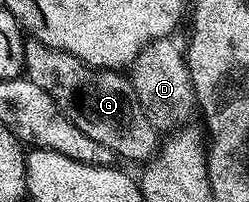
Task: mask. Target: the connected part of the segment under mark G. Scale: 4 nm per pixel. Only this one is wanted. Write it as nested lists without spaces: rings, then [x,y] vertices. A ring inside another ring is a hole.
[[[34,39],[23,42],[23,67],[28,81],[37,83],[41,91],[53,98],[53,103],[89,139],[109,147],[116,158],[146,163],[158,156],[161,133],[149,123],[134,87],[122,72],[113,69],[92,69],[81,59],[63,49],[54,49]]]

